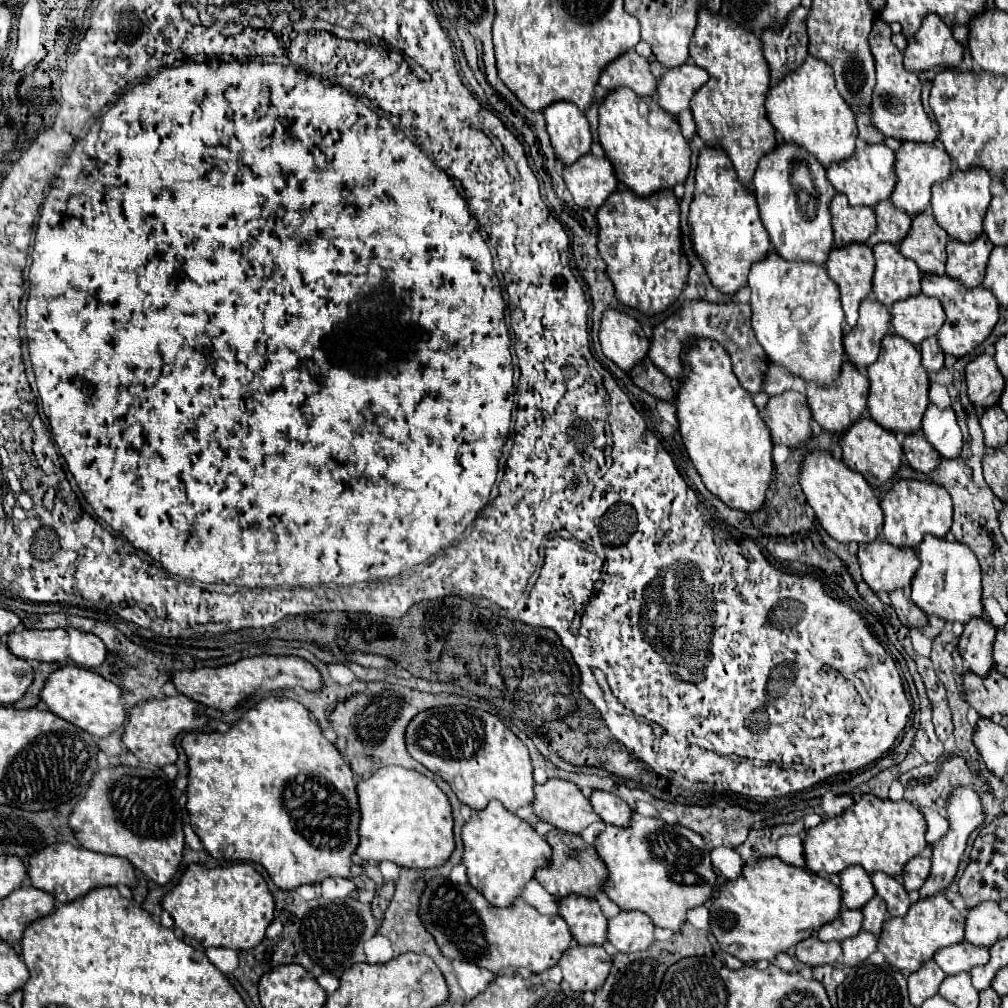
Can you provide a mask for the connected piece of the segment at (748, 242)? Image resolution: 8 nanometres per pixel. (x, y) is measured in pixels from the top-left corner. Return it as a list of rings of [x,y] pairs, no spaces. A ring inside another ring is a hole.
[[[704,148],[698,156],[696,190],[690,204],[688,224],[692,226],[694,252],[704,264],[708,280],[718,292],[734,298],[736,292],[746,286],[752,264],[768,256],[770,238],[760,222],[756,198],[738,182],[736,170],[722,150]]]

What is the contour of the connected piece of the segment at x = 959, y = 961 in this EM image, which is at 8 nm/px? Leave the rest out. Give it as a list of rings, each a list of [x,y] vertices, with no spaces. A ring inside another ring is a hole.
[[[960,942],[956,946],[940,950],[934,960],[946,972],[946,976],[956,976],[960,972],[970,972],[974,966],[984,966],[988,958],[988,948],[972,946],[970,942]]]

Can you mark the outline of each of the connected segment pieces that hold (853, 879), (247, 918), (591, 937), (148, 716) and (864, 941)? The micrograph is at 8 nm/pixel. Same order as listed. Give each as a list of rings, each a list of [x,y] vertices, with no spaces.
[[[850,866],[848,870],[840,872],[840,890],[842,902],[850,910],[860,910],[870,898],[876,896],[870,874],[860,866]]]
[[[190,864],[176,888],[162,898],[162,908],[174,918],[174,928],[182,930],[184,936],[198,940],[202,948],[254,948],[264,940],[266,928],[274,920],[274,898],[266,880],[252,864],[216,868]]]
[[[568,896],[560,900],[560,916],[570,926],[574,940],[582,946],[602,946],[608,942],[608,920],[596,900],[586,896]]]
[[[184,694],[178,696],[168,696],[164,700],[152,700],[152,702],[140,702],[130,710],[128,724],[122,734],[124,746],[144,764],[154,764],[154,766],[166,766],[174,764],[178,758],[174,740],[180,732],[184,730],[200,730],[210,722],[210,716],[206,714],[206,706],[190,700]]]
[[[862,930],[856,938],[848,938],[842,942],[842,952],[844,952],[842,962],[846,966],[858,966],[876,950],[878,950],[878,938]]]

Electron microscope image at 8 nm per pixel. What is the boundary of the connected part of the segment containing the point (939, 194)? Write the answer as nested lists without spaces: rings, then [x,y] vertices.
[[[958,170],[948,180],[940,182],[938,186],[932,188],[934,218],[946,230],[946,234],[950,238],[960,240],[960,242],[972,242],[982,234],[984,216],[986,216],[986,210],[992,200],[992,194],[988,188],[990,182],[992,182],[992,178],[988,178],[988,174],[984,174],[984,170],[974,170],[972,174],[960,174],[960,170]]]

